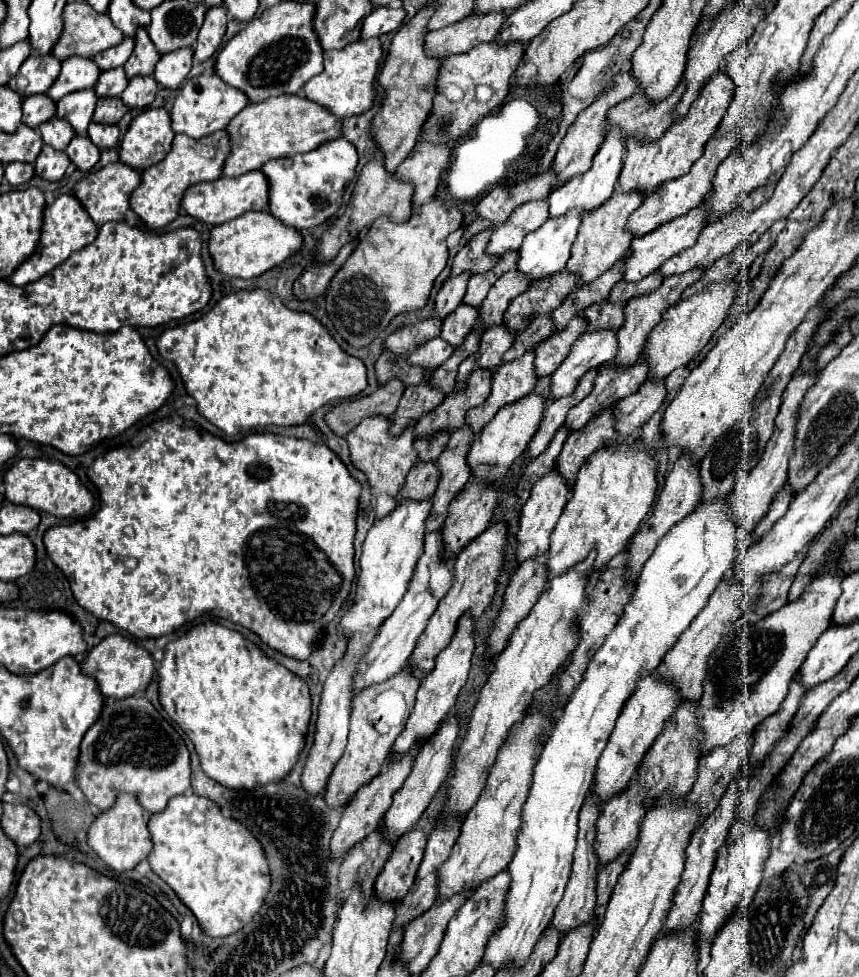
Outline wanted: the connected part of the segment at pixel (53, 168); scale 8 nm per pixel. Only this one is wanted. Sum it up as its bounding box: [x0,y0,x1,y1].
[35,145,69,181]

